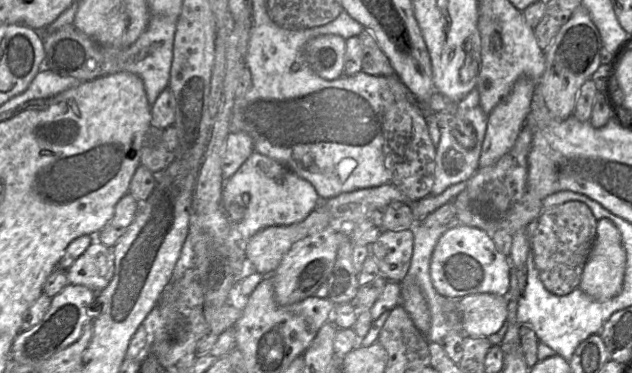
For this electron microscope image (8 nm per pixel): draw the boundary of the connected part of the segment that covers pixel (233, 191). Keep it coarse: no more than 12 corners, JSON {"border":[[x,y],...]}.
{"border":[[253,152],[225,181],[244,208],[244,246],[301,222],[321,201],[311,183]]}

